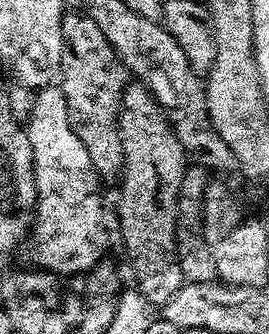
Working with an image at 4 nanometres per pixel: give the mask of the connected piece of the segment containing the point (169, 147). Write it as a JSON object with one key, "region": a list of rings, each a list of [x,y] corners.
{"region":[[[132,83],[126,86],[123,95],[123,107],[124,110],[119,114],[119,129],[123,132],[123,167],[124,170],[121,174],[121,182],[123,181],[123,190],[119,193],[119,229],[123,232],[123,245],[127,248],[129,256],[135,260],[135,277],[139,280],[137,289],[139,293],[143,295],[150,302],[152,306],[162,307],[168,300],[182,286],[185,284],[183,276],[181,275],[181,267],[175,256],[175,216],[177,215],[177,203],[179,202],[179,188],[181,187],[181,179],[183,178],[183,171],[185,168],[185,150],[181,142],[178,141],[178,137],[172,128],[172,123],[169,120],[168,114],[163,111],[162,107],[159,106],[160,102],[152,96],[152,93],[146,85],[140,83]]]}

